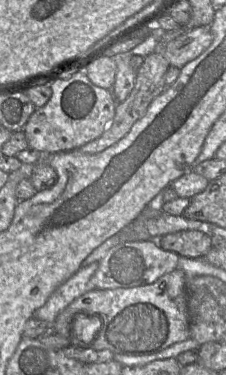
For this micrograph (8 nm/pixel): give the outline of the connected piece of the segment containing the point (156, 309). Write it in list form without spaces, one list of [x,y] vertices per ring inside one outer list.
[[[179,268],[161,276],[152,284],[131,288],[94,289],[84,293],[61,311],[54,321],[53,326],[65,339],[75,338],[72,323],[77,313],[97,319],[97,328],[90,329],[88,335],[80,337],[84,327],[93,323],[90,320],[80,324],[80,334],[76,335],[76,339],[80,338],[80,341],[96,351],[109,350],[114,354],[127,356],[149,355],[185,341],[191,336],[186,275]]]

